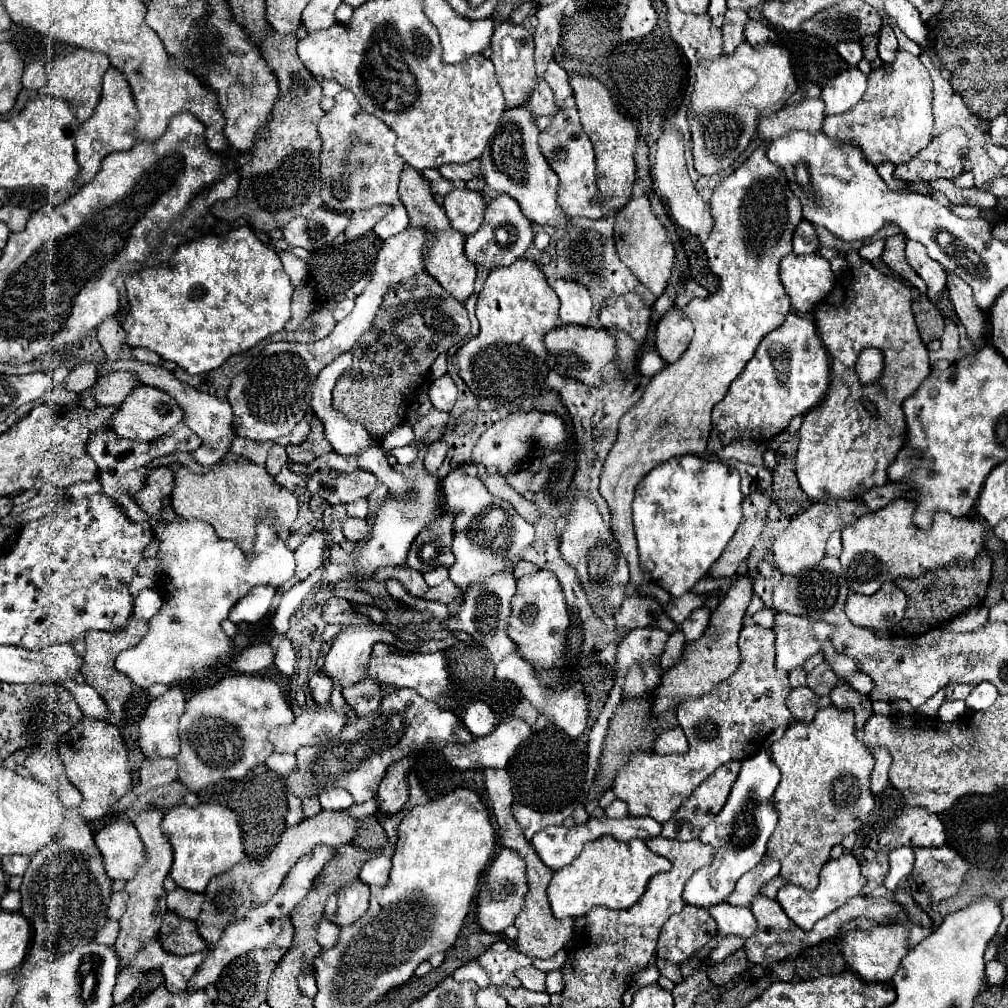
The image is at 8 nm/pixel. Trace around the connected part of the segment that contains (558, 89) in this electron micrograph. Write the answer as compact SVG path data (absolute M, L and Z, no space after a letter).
M556 62L548 64L544 80L550 84L550 88L554 92L554 98L556 98L556 104L562 104L568 96L572 96L572 88L568 84L568 76Z

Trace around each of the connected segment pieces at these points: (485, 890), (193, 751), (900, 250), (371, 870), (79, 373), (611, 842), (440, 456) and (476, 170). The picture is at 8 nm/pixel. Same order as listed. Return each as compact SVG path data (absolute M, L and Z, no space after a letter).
M502 848L502 852L492 860L492 864L484 876L484 882L480 886L480 892L478 892L476 922L480 924L480 928L486 932L500 934L508 926L512 926L514 918L518 916L518 912L524 906L526 892L528 892L528 886L526 886L526 864L524 864L524 860L514 850Z
M230 674L222 678L218 684L194 694L186 702L186 712L180 718L180 754L176 756L178 780L192 794L198 794L200 790L222 780L242 780L248 774L248 770L266 762L266 758L274 752L272 744L268 742L268 732L276 726L292 722L294 712L290 704L284 700L282 690L274 680L250 674Z
M896 234L892 238L886 238L886 248L882 254L882 260L896 272L900 274L904 280L908 280L912 286L916 286L922 294L928 292L924 280L910 268L906 256L904 256L904 246L906 246L906 238L904 234Z
M378 854L378 856L370 858L370 860L362 866L360 878L362 878L362 882L368 884L368 886L384 886L386 880L388 880L390 868L392 868L390 856Z
M90 364L82 366L82 368L74 368L68 376L66 376L66 382L64 382L64 388L70 390L70 392L84 392L88 388L92 388L98 380L98 372L94 372L94 368L90 368Z
M612 836L586 842L580 856L566 868L554 872L548 884L548 900L556 918L586 916L596 906L624 910L638 902L648 880L658 872L668 872L670 862L648 850L642 840L618 842Z
M444 440L432 442L432 444L428 446L426 456L424 456L424 468L426 468L428 472L436 472L436 470L442 466L442 462L444 462L446 452L448 452L448 444L446 444Z
M472 160L470 164L444 164L440 168L440 174L446 180L474 180L474 178L482 178L482 168L480 168L480 160Z

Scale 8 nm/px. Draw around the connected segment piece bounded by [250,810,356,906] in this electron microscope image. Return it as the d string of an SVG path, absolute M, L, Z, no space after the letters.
M326 810L320 812L320 814L316 814L316 816L312 816L312 818L302 820L302 824L298 824L298 826L288 828L288 830L280 836L278 846L276 846L276 848L270 852L270 856L266 858L266 862L264 862L264 866L262 866L262 870L260 870L260 874L250 882L252 904L254 904L254 906L266 904L266 902L276 894L276 890L280 888L280 884L282 884L284 876L288 874L288 870L290 870L290 868L296 864L296 860L298 860L300 856L304 856L308 850L312 850L312 848L318 846L318 844L326 844L326 846L332 846L332 848L336 848L336 846L340 846L340 844L346 844L346 842L352 840L354 830L356 830L356 820L350 818L348 812L326 812Z

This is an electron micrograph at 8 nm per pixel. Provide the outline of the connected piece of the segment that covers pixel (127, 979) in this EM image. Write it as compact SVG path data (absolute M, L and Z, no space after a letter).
M126 968L120 971L113 991L115 1004L122 1004L124 1000L132 996L136 991L138 982L141 982L144 976L145 972L134 968Z

